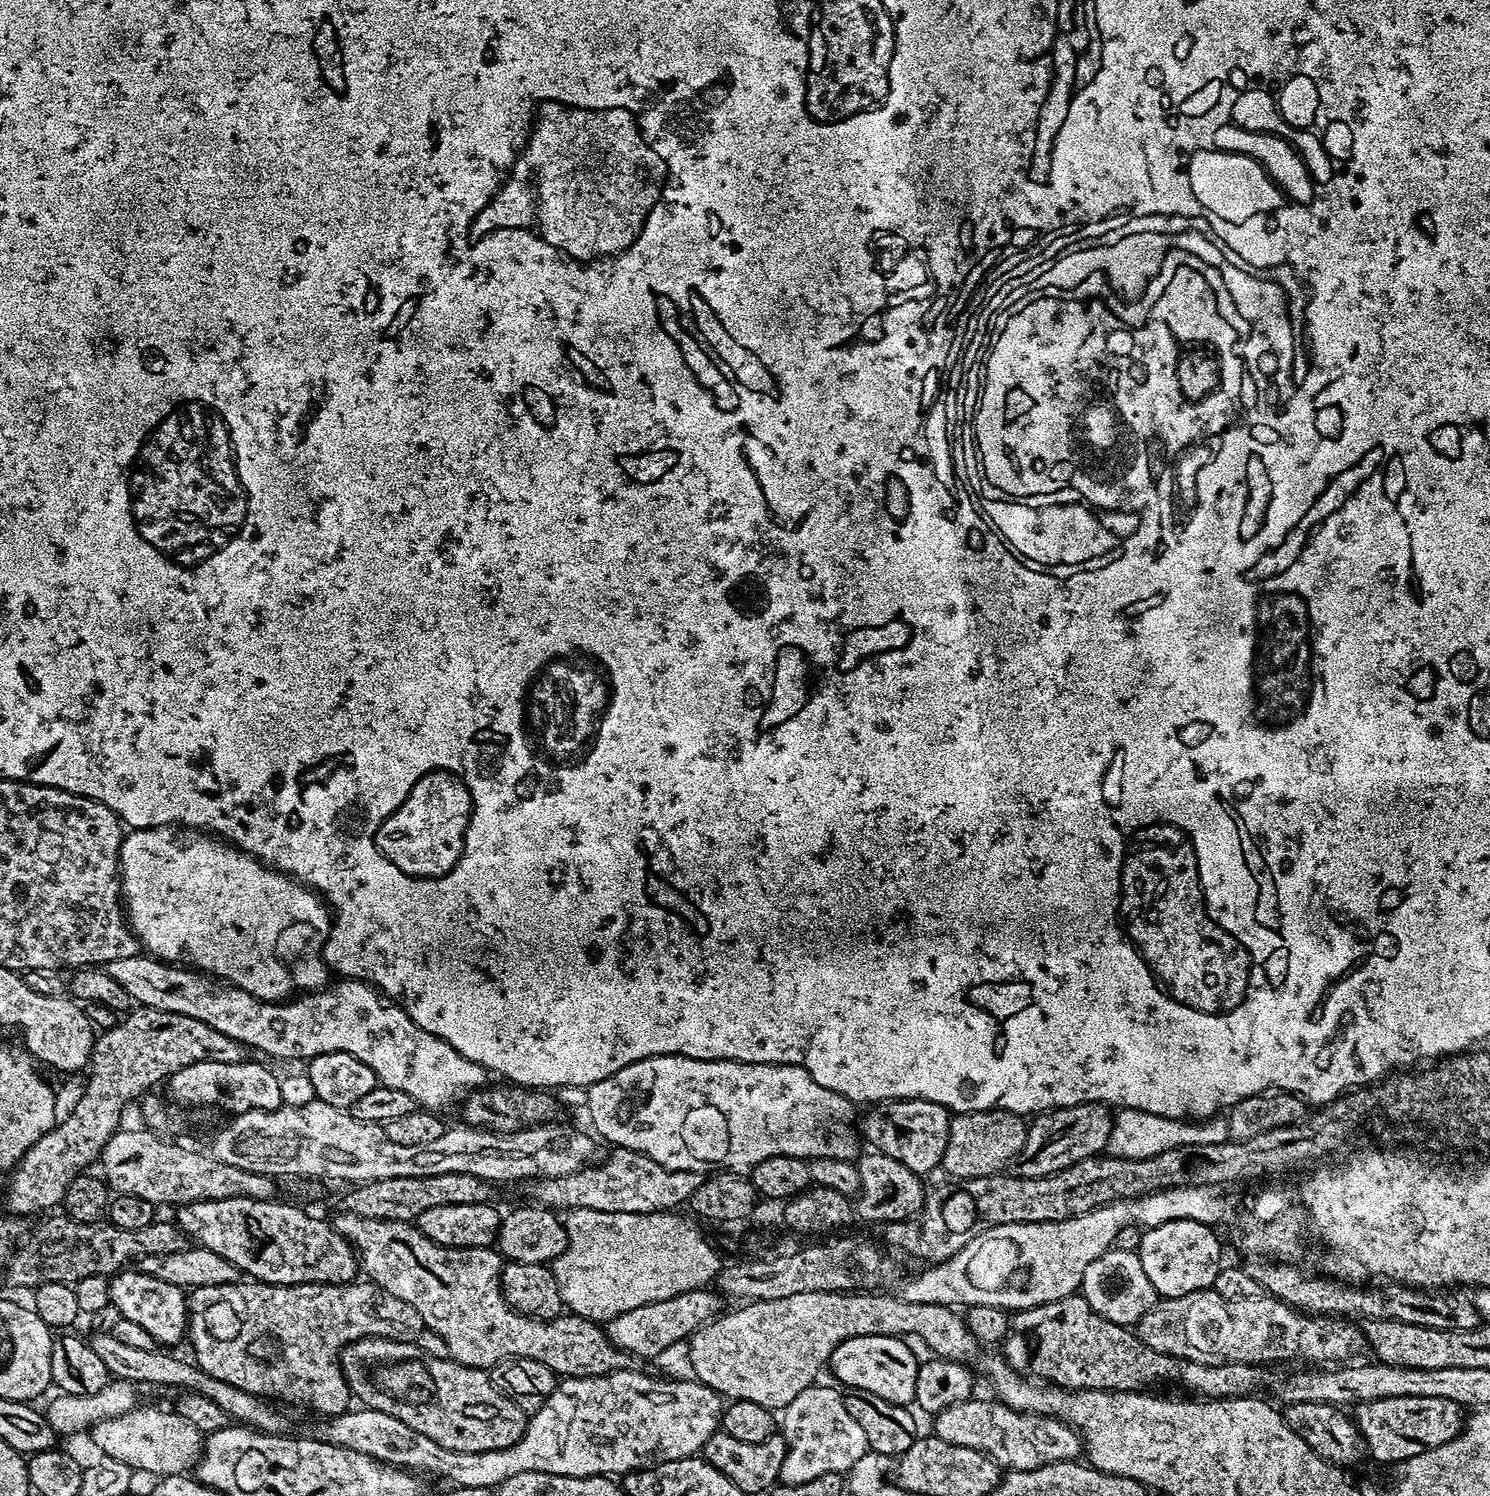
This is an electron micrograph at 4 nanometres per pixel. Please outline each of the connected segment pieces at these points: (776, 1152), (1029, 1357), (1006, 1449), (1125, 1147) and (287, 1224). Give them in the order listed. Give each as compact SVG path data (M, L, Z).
M651 1056L618 1070L618 1074L610 1074L610 1078L602 1078L602 1082L594 1082L587 1088L586 1096L588 1096L588 1116L596 1127L595 1135L601 1141L609 1140L609 1145L646 1154L646 1158L654 1158L654 1162L670 1170L694 1170L703 1173L709 1170L744 1170L775 1156L796 1156L800 1160L807 1161L814 1158L855 1161L862 1152L862 1147L860 1148L862 1140L858 1135L858 1112L852 1101L834 1090L826 1090L826 1086L818 1086L818 1082L810 1078L805 1068L793 1064L743 1064L737 1060L695 1060L685 1056Z
M1082 1294L1058 1298L1058 1302L1024 1308L1015 1313L1002 1341L1003 1348L1003 1359L1017 1372L1029 1372L1049 1384L1073 1390L1103 1388L1131 1392L1148 1386L1144 1384L1180 1383L1197 1397L1226 1400L1255 1393L1265 1372L1263 1367L1254 1364L1210 1366L1150 1350L1131 1327L1102 1318Z
M973 1398L958 1402L958 1406L946 1406L946 1410L935 1413L934 1420L934 1435L942 1438L942 1442L978 1450L983 1456L994 1458L1004 1470L1034 1470L1054 1462L1076 1460L1082 1452L1080 1433L1069 1424L1052 1416L1019 1412L995 1398Z
M1121 1108L1115 1113L1108 1139L1107 1155L1137 1160L1138 1158L1154 1158L1154 1154L1162 1154L1162 1150L1174 1150L1174 1146L1187 1144L1202 1145L1209 1142L1226 1142L1228 1135L1228 1117L1217 1114L1207 1120L1189 1122L1187 1119L1171 1120L1137 1108Z
M235 1196L221 1200L196 1200L175 1209L175 1223L199 1247L222 1254L245 1277L261 1284L350 1284L357 1279L358 1253L342 1234L338 1234L327 1219L319 1220L303 1212L295 1203L279 1204L279 1199L255 1200L249 1196Z

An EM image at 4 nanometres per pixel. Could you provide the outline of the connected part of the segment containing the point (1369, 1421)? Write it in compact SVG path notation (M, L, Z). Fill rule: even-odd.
M1378 1398L1355 1405L1354 1419L1366 1452L1384 1464L1395 1466L1454 1439L1466 1419L1465 1409L1450 1398Z

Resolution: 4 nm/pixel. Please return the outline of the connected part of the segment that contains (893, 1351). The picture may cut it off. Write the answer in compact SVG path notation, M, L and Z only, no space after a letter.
M859 1336L842 1342L832 1351L830 1369L845 1389L870 1390L886 1402L911 1405L916 1399L916 1383L920 1364L916 1356L898 1336Z

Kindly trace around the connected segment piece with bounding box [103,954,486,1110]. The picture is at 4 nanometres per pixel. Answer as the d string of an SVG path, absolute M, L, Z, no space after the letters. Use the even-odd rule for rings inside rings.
M151 954L114 958L114 962L103 965L104 972L110 974L114 982L121 983L139 1007L166 1010L170 1014L186 1014L186 1018L198 1018L198 1022L214 1026L214 1030L226 1034L226 1038L234 1038L245 1049L257 1048L276 1060L307 1062L318 1054L354 1054L358 1062L366 1062L366 1066L374 1070L379 1083L394 1086L394 1090L406 1090L406 1094L410 1094L424 1110L441 1110L440 1108L448 1108L454 1103L457 1105L468 1093L485 1087L485 1068L478 1066L478 1062L470 1062L470 1058L462 1058L462 1054L458 1054L458 1050L454 1050L450 1042L430 1034L430 1030L422 1030L422 1026L418 1026L418 1022L414 1022L410 1014L406 1014L403 1006L385 998L379 988L364 980L340 978L336 985L333 983L286 1000L259 1000L257 996L251 996L241 988L223 986L211 975L180 967L184 966L165 962Z

